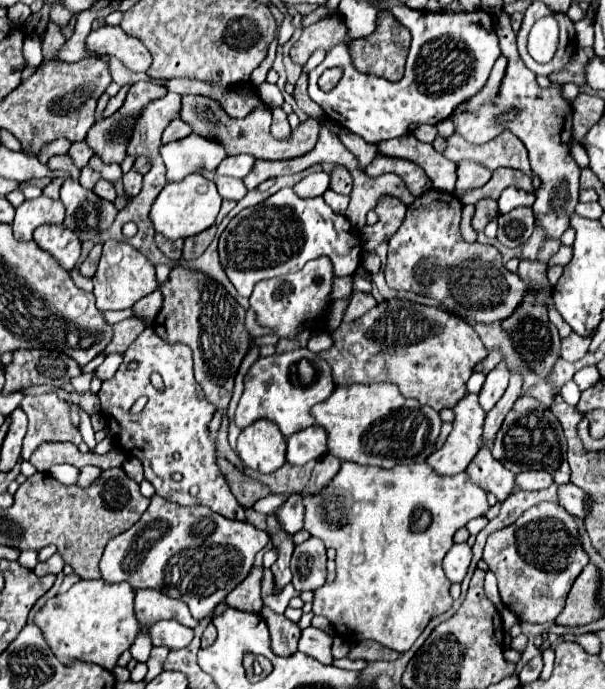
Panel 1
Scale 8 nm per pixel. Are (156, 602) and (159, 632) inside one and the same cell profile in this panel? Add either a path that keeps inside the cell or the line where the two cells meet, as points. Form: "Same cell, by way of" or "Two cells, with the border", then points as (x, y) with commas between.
Two cells, with the border (146, 630), (150, 624), (162, 620), (175, 620), (181, 623), (181, 625), (185, 625), (185, 627), (190, 627), (191, 629), (194, 629)

